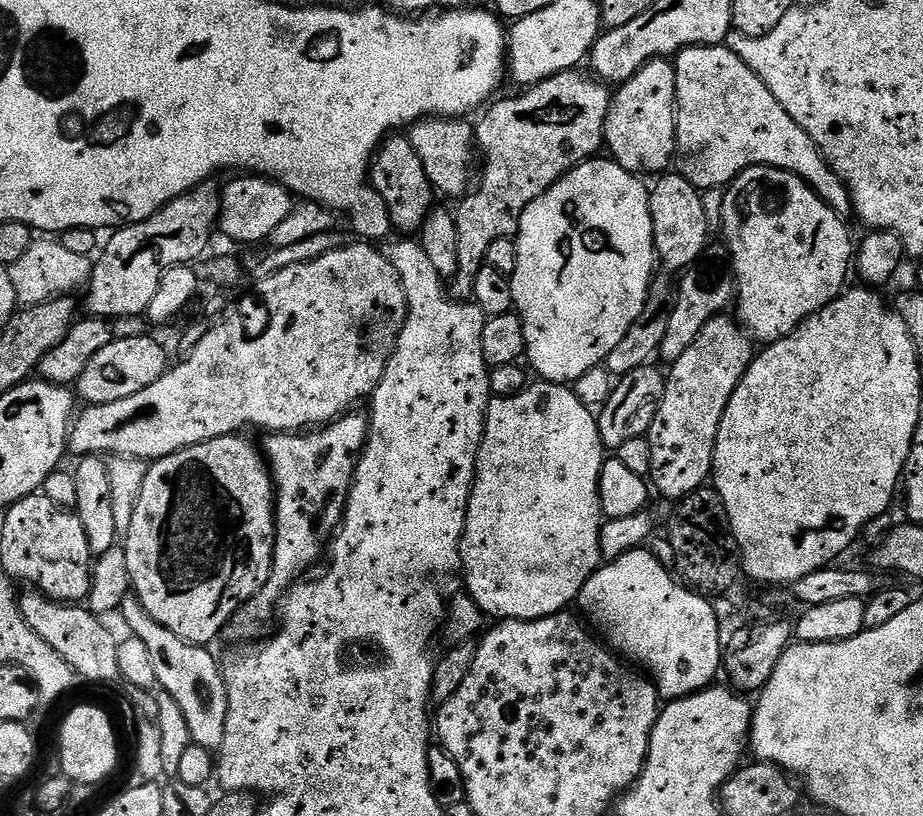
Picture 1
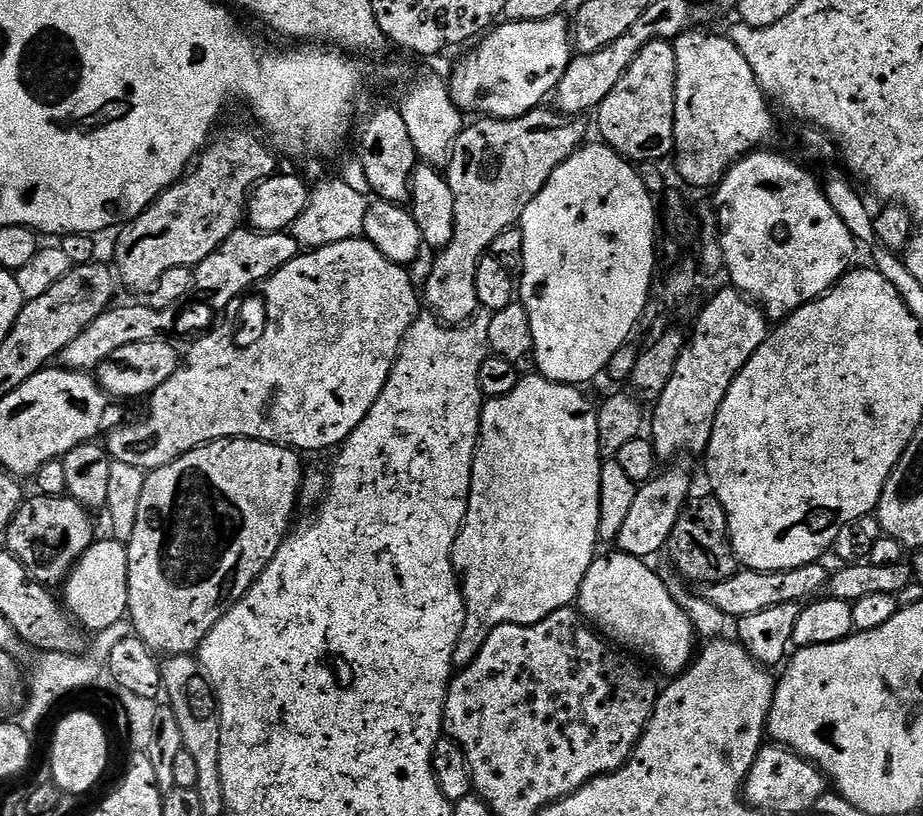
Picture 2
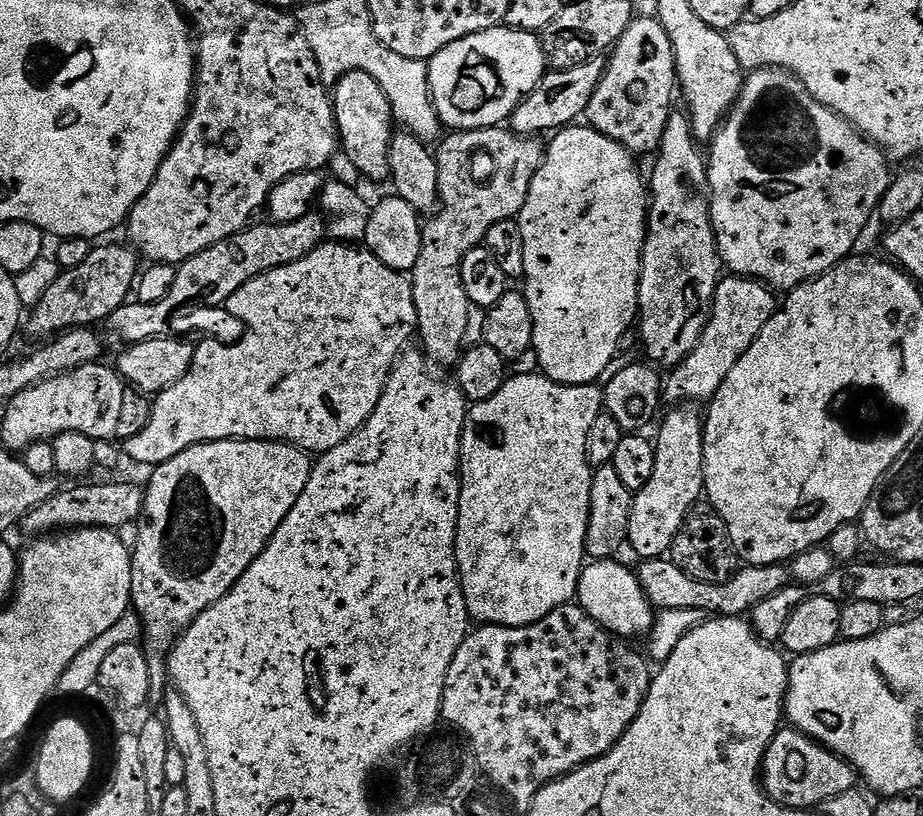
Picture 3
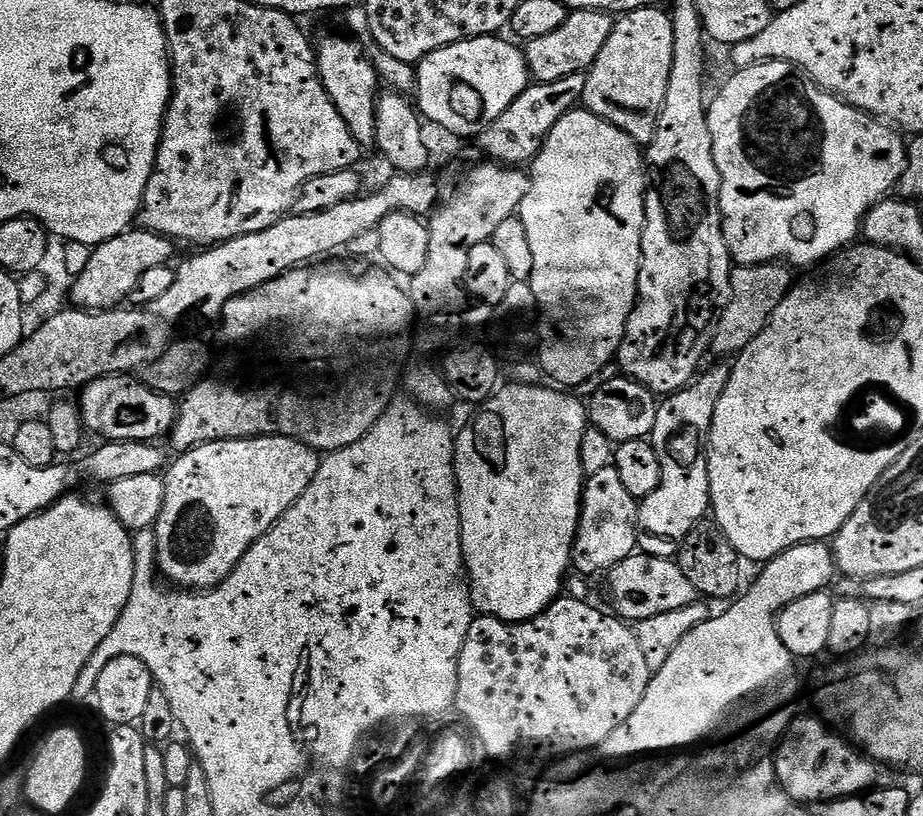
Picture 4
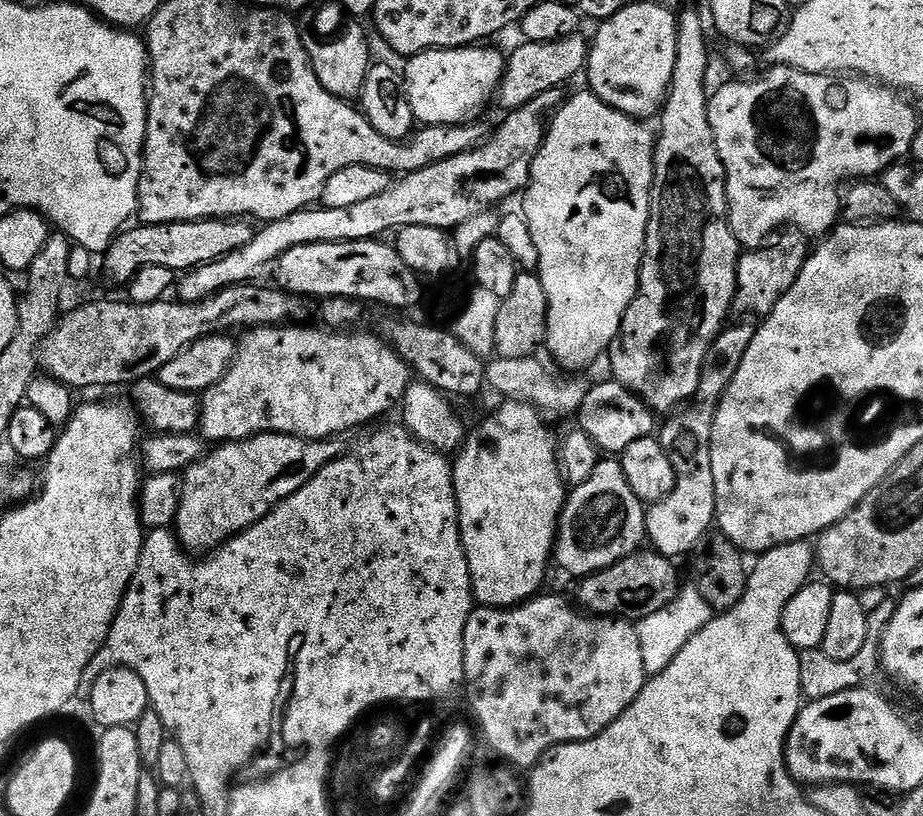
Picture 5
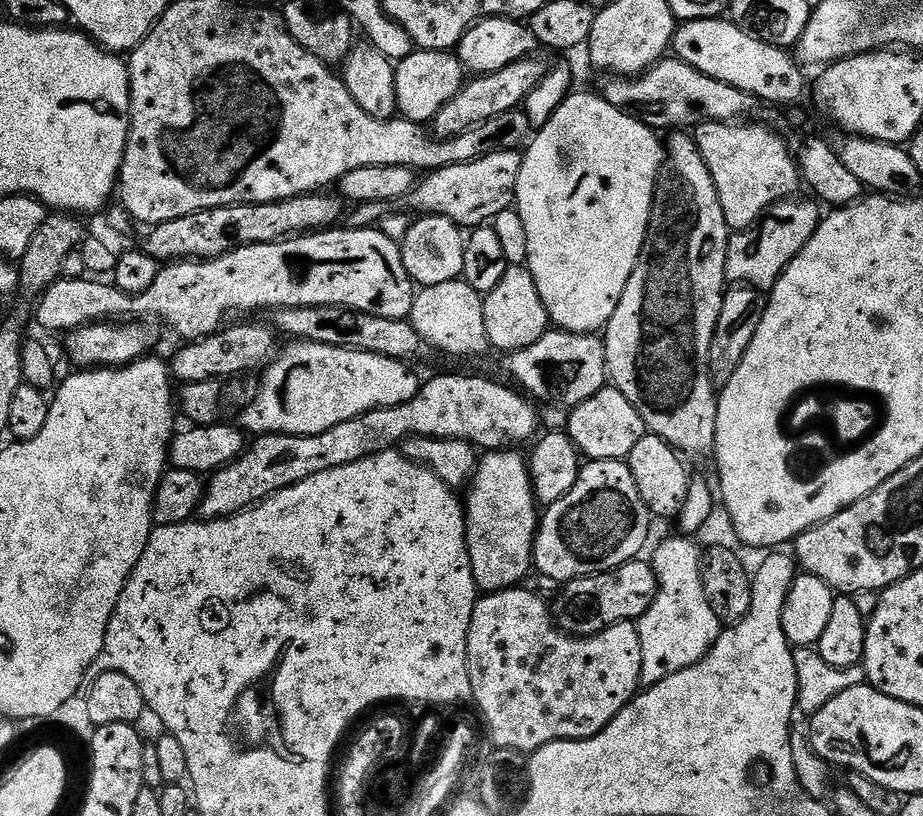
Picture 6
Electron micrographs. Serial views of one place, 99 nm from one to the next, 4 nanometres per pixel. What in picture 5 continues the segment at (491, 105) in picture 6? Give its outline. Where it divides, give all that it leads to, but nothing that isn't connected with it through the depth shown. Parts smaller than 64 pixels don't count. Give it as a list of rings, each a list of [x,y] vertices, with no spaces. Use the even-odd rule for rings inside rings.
[[[580,34],[554,42],[520,42],[512,56],[510,52],[504,65],[504,76],[500,79],[498,89],[498,104],[500,100],[504,110],[521,108],[550,90],[563,89],[567,80],[572,80],[579,72],[581,75],[585,71],[589,47],[589,41],[583,40]]]

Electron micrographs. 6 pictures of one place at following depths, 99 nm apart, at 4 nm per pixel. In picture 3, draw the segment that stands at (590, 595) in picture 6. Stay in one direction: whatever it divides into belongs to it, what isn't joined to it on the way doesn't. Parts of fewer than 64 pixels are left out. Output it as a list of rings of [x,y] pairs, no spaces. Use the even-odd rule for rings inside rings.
[[[671,558],[645,560],[639,566],[640,585],[656,610],[698,610],[701,614],[743,617],[751,613],[755,604],[770,598],[770,594],[778,594],[778,590],[787,588],[790,583],[790,572],[784,564],[750,564],[721,584],[695,580]]]

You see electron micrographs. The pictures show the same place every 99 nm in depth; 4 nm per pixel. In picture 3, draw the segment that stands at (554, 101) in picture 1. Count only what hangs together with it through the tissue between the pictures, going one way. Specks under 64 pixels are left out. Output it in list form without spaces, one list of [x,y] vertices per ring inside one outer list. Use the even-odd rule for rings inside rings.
[[[501,126],[479,128],[469,132],[453,131],[439,141],[440,149],[438,147],[435,149],[440,191],[439,208],[431,217],[433,220],[429,224],[427,221],[422,238],[422,254],[418,254],[418,262],[410,273],[418,340],[420,336],[421,344],[419,347],[433,365],[434,363],[455,365],[465,347],[468,339],[468,323],[474,315],[474,309],[472,303],[468,301],[466,286],[462,286],[462,258],[466,258],[470,250],[483,245],[486,234],[490,226],[494,226],[494,222],[519,217],[522,206],[530,194],[530,182],[534,182],[534,174],[544,161],[546,148],[538,141],[536,136],[522,136]]]

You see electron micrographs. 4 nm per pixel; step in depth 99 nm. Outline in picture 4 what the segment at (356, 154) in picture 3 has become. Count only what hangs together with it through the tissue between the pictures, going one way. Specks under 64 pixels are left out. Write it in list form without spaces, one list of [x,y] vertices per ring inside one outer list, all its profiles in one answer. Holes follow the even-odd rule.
[[[359,39],[324,40],[315,45],[316,69],[320,72],[320,81],[330,94],[338,114],[350,126],[354,138],[361,146],[372,146],[376,142],[376,97],[382,88],[382,81],[376,75],[376,65],[364,56],[364,48]]]

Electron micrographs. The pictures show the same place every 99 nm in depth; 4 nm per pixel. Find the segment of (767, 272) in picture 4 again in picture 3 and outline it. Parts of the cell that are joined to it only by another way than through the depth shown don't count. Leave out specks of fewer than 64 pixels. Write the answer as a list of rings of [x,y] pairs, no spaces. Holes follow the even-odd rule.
[[[728,274],[721,279],[716,288],[712,313],[702,330],[702,338],[694,350],[681,364],[667,373],[666,383],[662,388],[665,401],[672,402],[700,402],[711,401],[718,394],[722,382],[726,382],[730,370],[738,366],[738,358],[754,346],[754,338],[762,334],[762,326],[770,322],[778,307],[778,296],[767,284],[752,279],[750,276]]]

